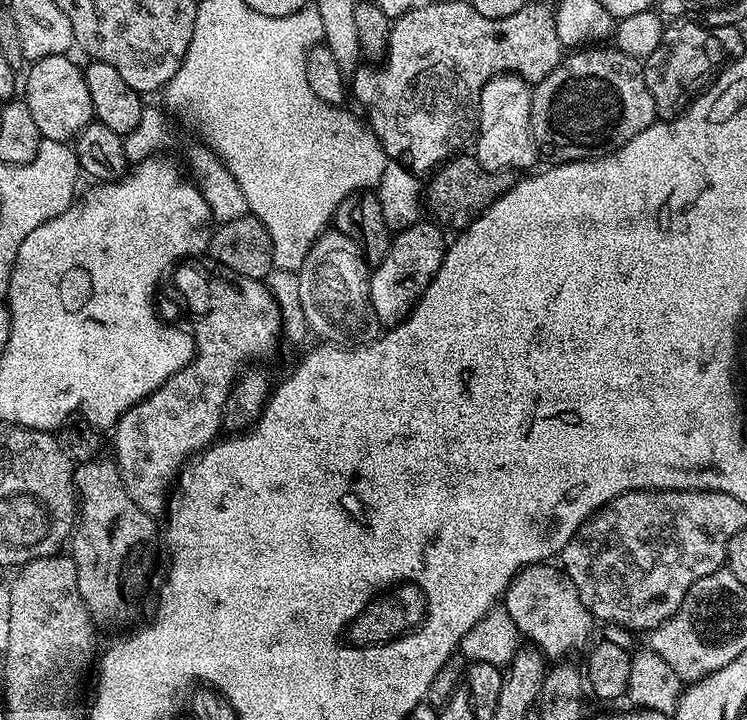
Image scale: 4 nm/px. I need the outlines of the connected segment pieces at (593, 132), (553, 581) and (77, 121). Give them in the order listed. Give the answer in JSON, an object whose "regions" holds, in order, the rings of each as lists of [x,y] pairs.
{"regions":[[[[588,46],[583,50],[576,50],[571,54],[565,55],[561,59],[559,66],[553,69],[547,78],[541,80],[539,84],[532,88],[532,137],[536,140],[539,151],[543,155],[545,152],[552,159],[549,161],[552,162],[569,164],[575,160],[593,160],[599,156],[609,156],[614,150],[626,146],[626,142],[630,142],[630,138],[634,138],[634,134],[642,134],[642,130],[646,130],[651,124],[657,123],[657,120],[654,98],[646,86],[643,63],[630,58],[630,54],[622,54],[614,46]]],[[[545,562],[523,568],[504,591],[502,606],[510,618],[514,618],[514,626],[531,647],[537,648],[549,661],[560,662],[571,652],[583,653],[589,647],[588,635],[592,632],[594,618],[586,606],[582,606],[578,590],[574,590],[574,582],[570,582],[568,575],[559,567],[552,566]]],[[[65,54],[33,60],[26,68],[28,77],[22,80],[22,99],[30,106],[30,114],[45,140],[75,141],[76,135],[94,120],[94,102],[90,102],[84,69],[79,63],[76,65],[72,58]]]]}

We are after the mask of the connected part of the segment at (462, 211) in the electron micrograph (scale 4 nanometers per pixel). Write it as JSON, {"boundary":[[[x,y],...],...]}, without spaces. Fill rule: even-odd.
{"boundary":[[[457,154],[451,160],[445,160],[435,169],[433,178],[426,184],[426,208],[433,212],[435,223],[445,229],[462,230],[481,212],[492,205],[505,190],[512,187],[514,176],[512,172],[491,172],[483,168],[475,155]]]}

